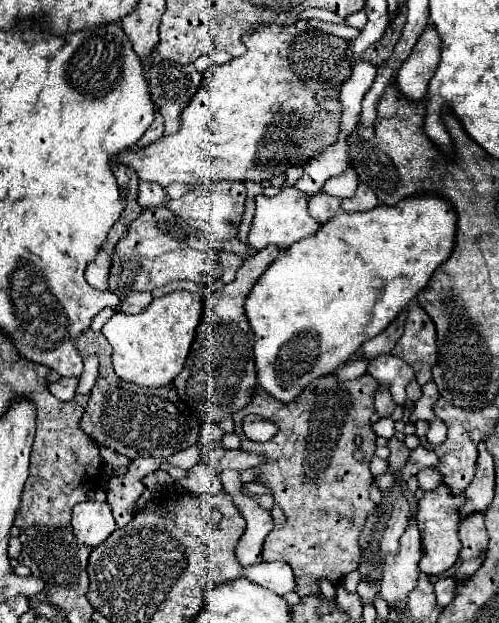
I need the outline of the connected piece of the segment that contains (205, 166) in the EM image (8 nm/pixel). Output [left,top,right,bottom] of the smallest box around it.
[113,21,351,187]

